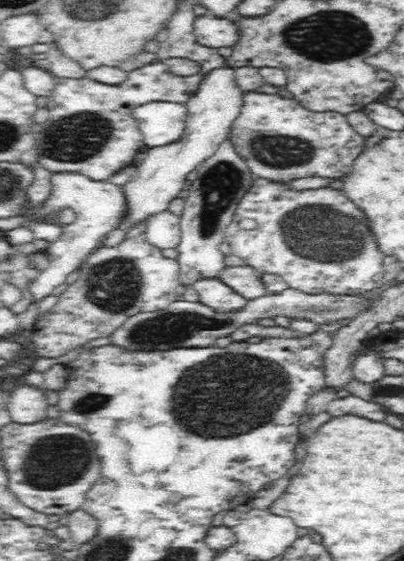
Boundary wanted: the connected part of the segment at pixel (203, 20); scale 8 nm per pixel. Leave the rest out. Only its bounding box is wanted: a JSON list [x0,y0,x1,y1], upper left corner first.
[194,16,240,49]

